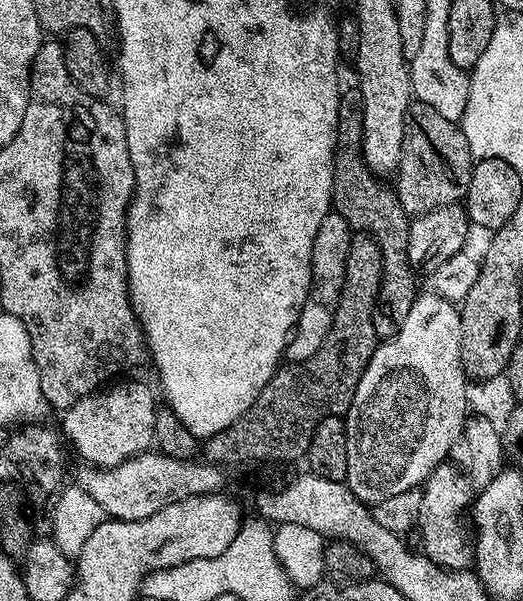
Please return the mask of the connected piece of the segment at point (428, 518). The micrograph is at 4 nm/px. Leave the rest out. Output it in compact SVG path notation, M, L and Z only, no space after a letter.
M444 462L427 475L421 491L423 505L419 511L417 533L423 539L423 555L428 556L438 568L446 568L448 572L468 571L475 563L473 532L469 527L468 513L467 516L463 513L473 504L473 485L470 479L464 473L462 476L451 462Z

